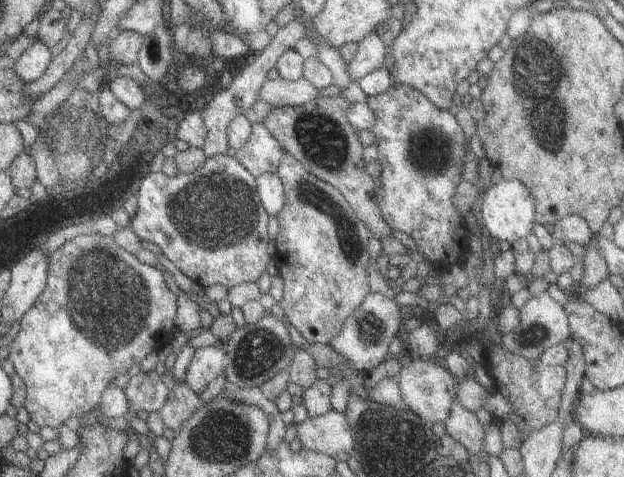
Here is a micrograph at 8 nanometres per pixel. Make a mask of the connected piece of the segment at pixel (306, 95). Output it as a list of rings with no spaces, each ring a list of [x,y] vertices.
[[[303,76],[295,81],[283,78],[266,79],[259,90],[257,100],[267,102],[274,107],[291,107],[304,104],[319,96],[319,89],[311,85]]]

